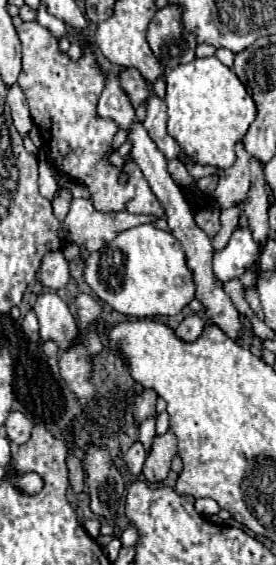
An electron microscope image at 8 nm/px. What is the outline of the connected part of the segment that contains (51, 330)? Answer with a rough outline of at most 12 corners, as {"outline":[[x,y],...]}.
{"outline":[[57,293],[33,303],[43,341],[73,345],[77,323]]}

